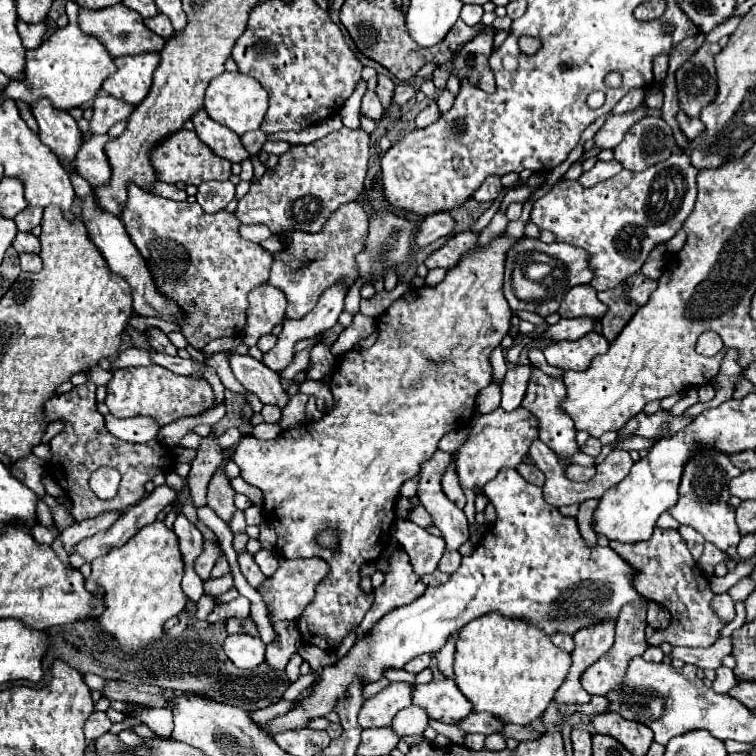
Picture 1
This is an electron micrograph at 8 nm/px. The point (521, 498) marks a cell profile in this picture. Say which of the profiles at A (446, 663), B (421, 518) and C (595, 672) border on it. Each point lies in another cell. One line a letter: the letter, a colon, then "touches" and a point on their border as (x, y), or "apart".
A: touches (446, 643)
B: apart
C: touches (631, 605)

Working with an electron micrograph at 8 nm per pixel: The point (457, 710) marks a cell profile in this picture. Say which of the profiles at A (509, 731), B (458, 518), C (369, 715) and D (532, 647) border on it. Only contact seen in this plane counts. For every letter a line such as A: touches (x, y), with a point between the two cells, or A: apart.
A: apart
B: apart
C: touches (411, 694)
D: touches (463, 694)

